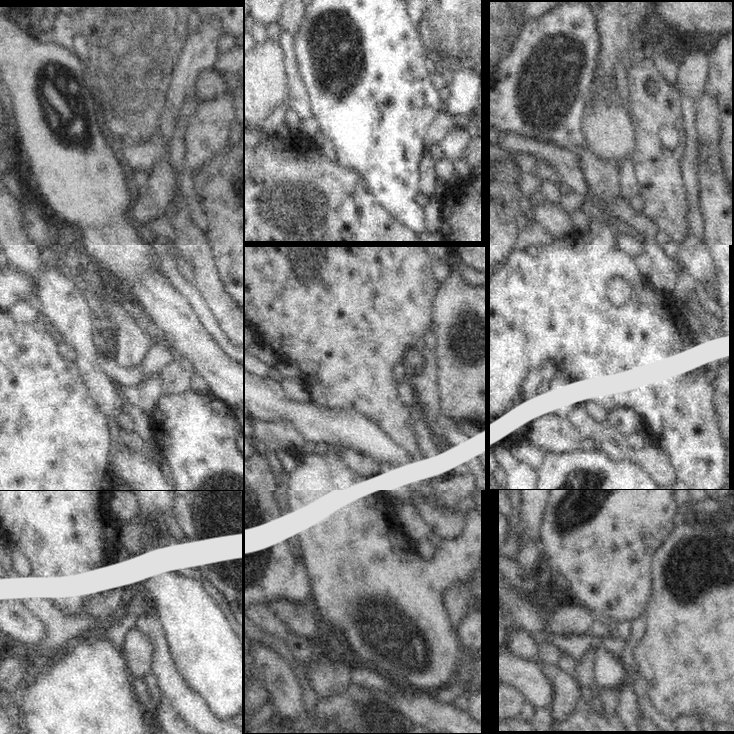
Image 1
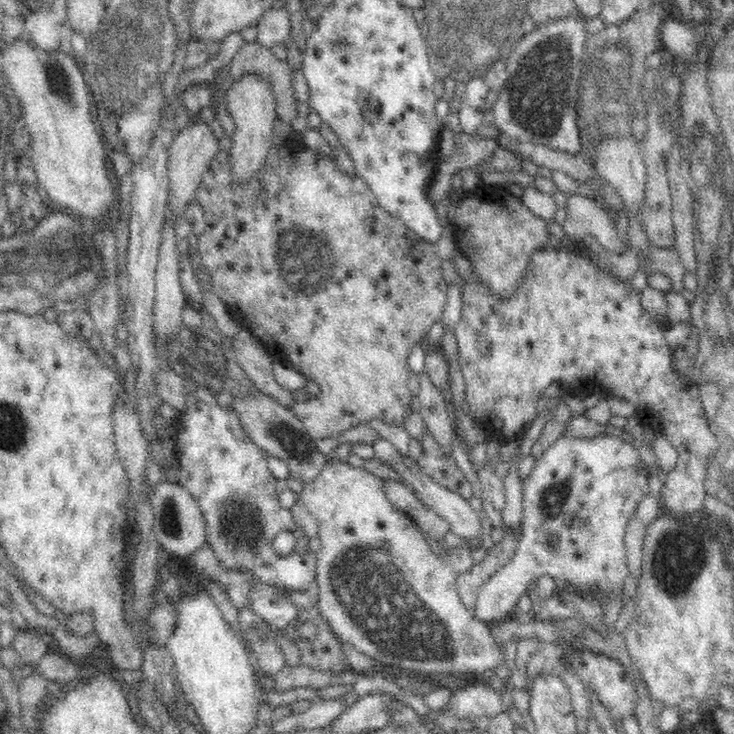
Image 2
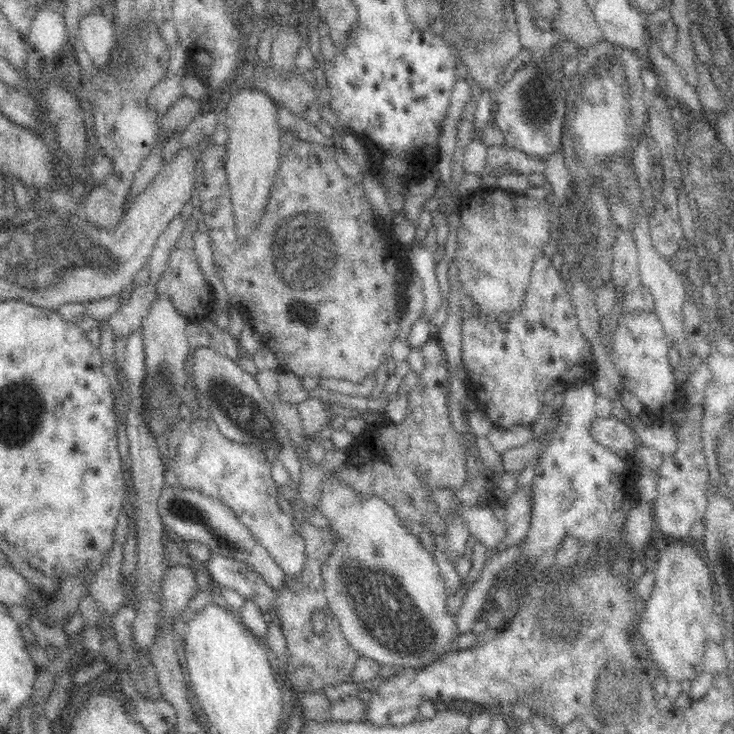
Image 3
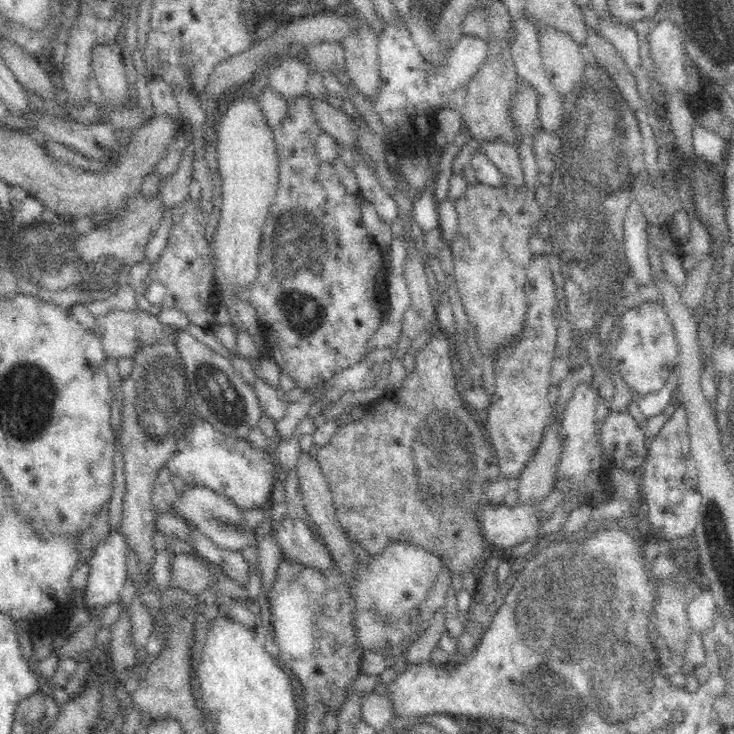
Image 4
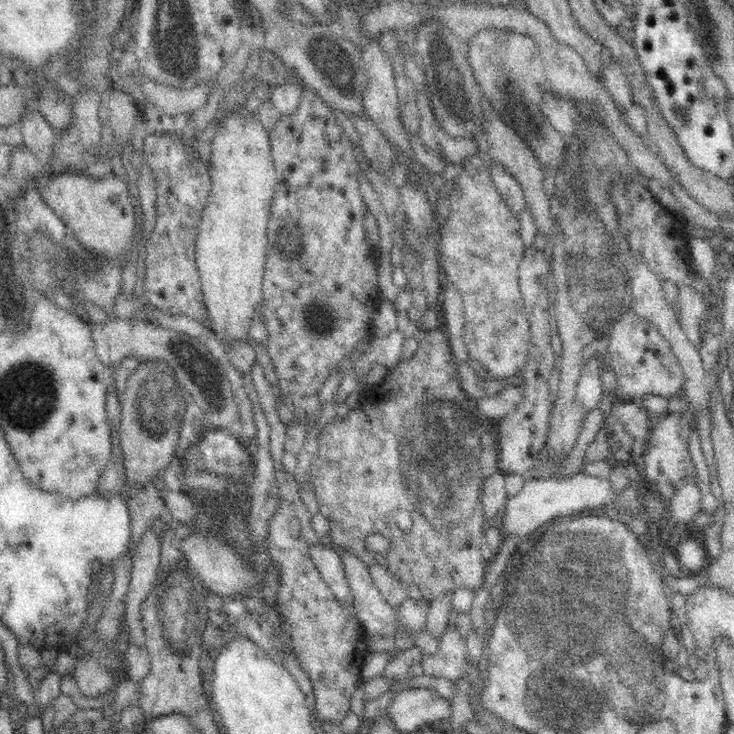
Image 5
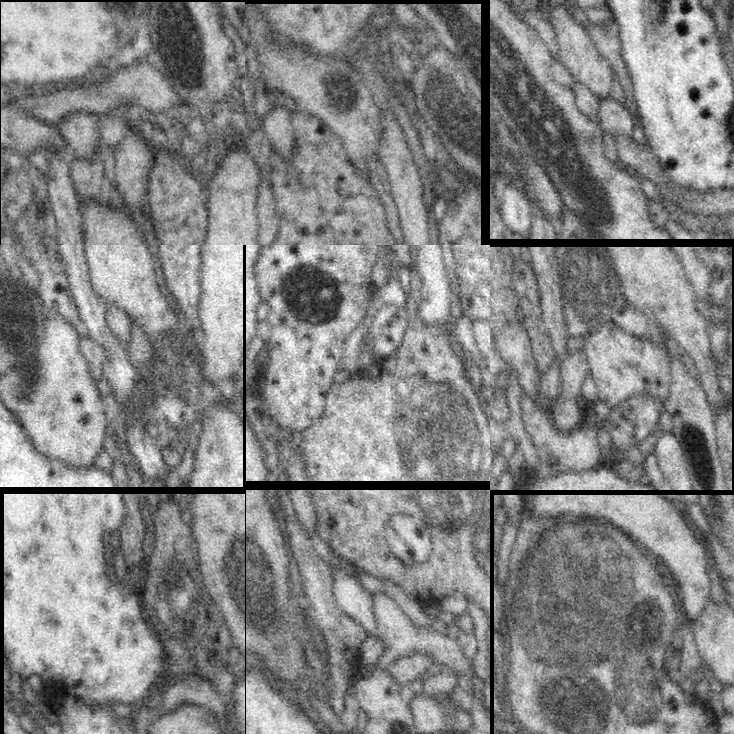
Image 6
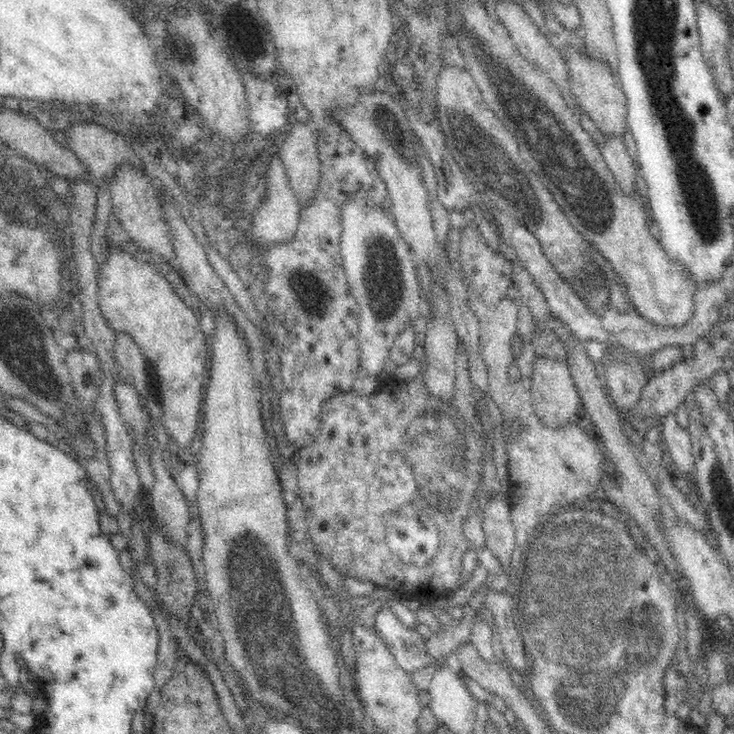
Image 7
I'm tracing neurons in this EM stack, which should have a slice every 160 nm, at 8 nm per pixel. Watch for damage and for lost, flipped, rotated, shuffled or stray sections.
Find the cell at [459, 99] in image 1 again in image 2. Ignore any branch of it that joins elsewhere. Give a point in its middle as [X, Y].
[474, 106]

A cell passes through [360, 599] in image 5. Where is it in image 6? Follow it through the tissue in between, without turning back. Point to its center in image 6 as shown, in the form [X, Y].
[399, 634]

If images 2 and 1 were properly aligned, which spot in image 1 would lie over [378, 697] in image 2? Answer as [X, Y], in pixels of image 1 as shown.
[373, 710]

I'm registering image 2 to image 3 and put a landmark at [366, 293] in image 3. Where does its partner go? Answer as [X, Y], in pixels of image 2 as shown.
[369, 291]

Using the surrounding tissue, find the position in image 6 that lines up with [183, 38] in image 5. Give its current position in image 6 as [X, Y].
[186, 44]

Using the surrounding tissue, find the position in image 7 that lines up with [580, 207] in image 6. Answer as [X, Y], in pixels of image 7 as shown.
[582, 215]

